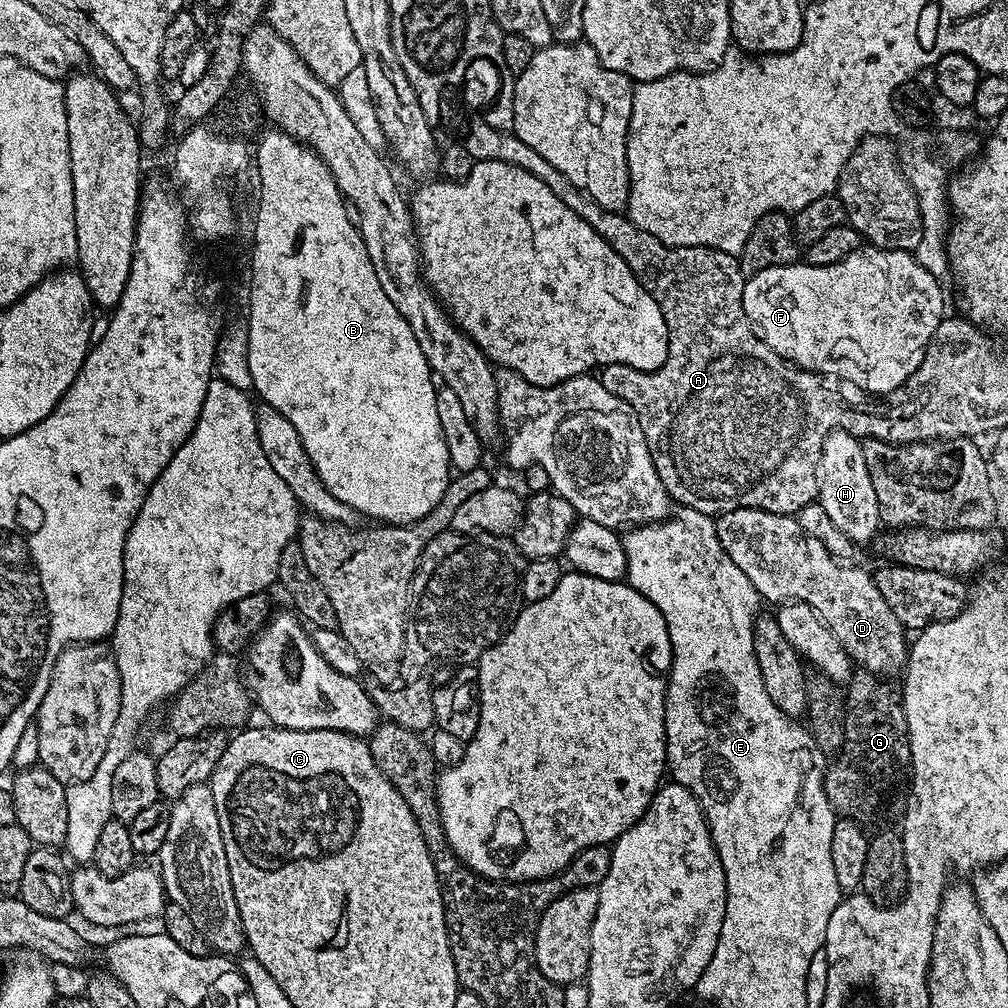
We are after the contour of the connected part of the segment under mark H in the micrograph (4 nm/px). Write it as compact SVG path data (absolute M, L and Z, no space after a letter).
M836 428L822 442L822 462L820 465L820 482L818 485L818 503L826 510L831 521L851 538L852 543L861 546L867 540L877 539L876 531L882 528L878 494L874 494L874 482L870 482L870 470L866 470L866 458L862 454L862 443L846 430Z

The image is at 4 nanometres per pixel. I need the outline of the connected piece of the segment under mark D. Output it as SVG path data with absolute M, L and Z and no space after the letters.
M739 508L733 512L723 513L716 520L716 537L726 550L726 554L754 582L754 590L765 600L775 602L795 602L810 606L826 622L826 626L842 642L846 654L863 671L872 672L881 678L899 677L908 663L909 637L906 629L898 618L894 618L894 610L886 606L886 598L878 594L878 586L873 573L863 572L860 568L851 568L848 562L841 562L833 557L826 546L817 538L812 537L799 525L797 517L789 514L783 516L777 512L767 512L761 508Z

